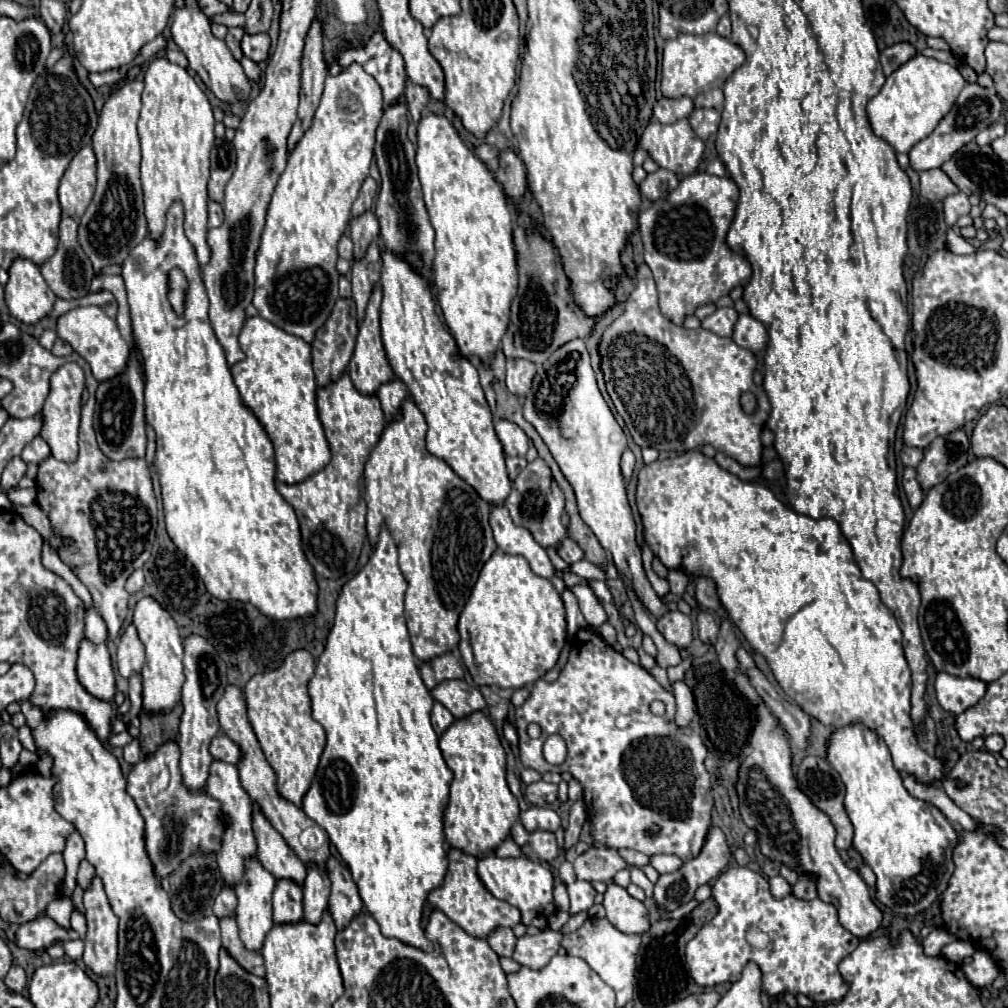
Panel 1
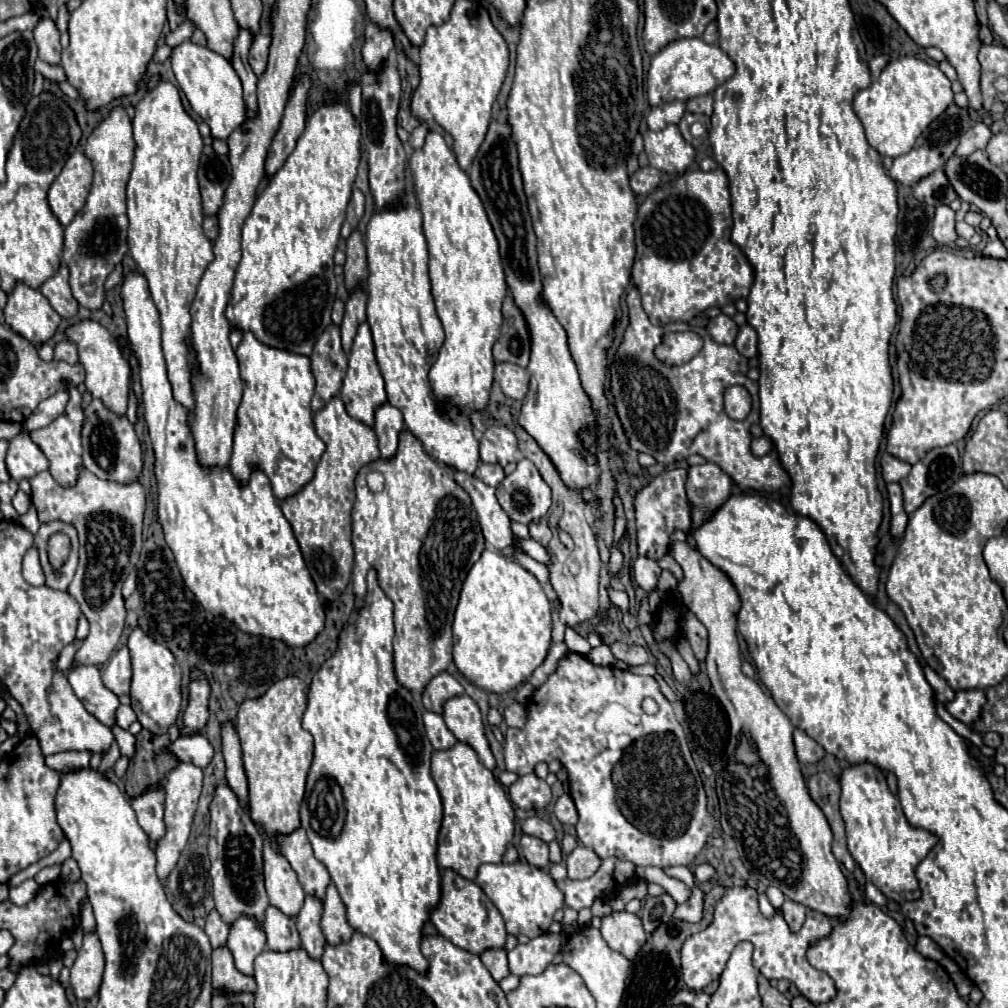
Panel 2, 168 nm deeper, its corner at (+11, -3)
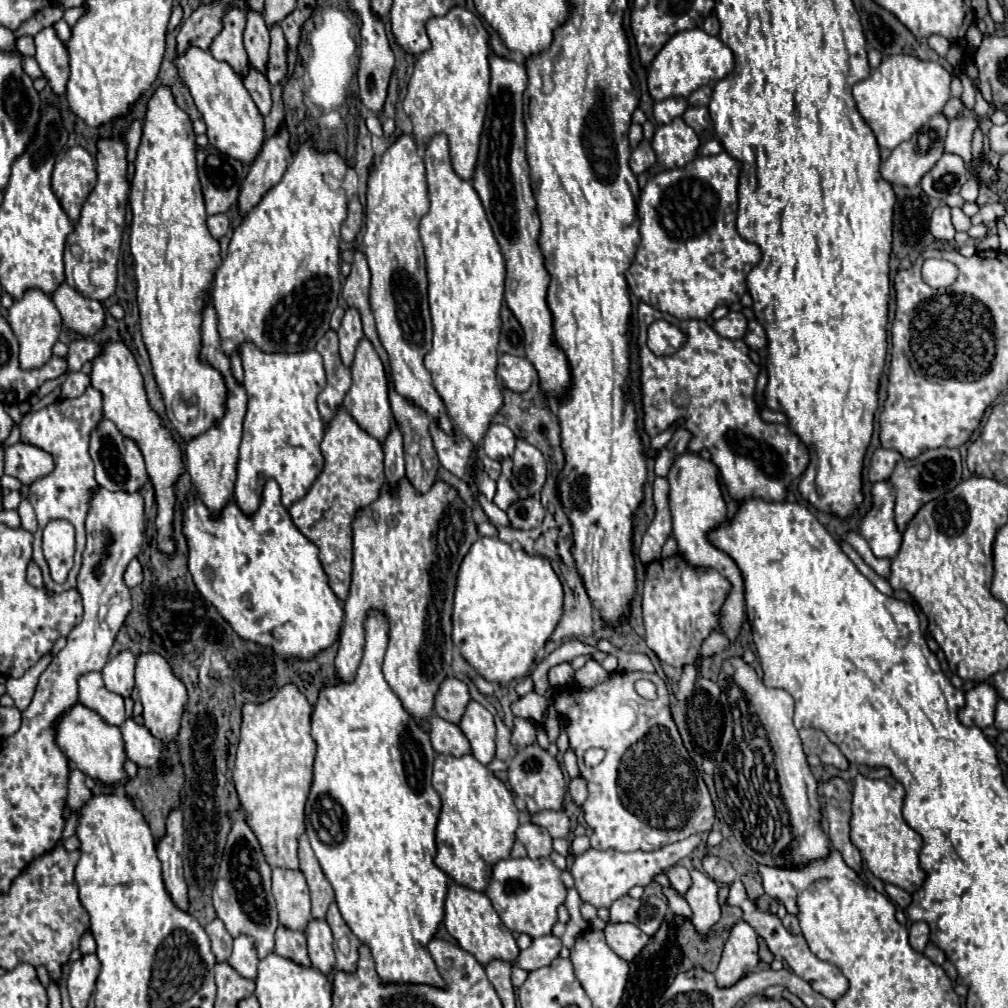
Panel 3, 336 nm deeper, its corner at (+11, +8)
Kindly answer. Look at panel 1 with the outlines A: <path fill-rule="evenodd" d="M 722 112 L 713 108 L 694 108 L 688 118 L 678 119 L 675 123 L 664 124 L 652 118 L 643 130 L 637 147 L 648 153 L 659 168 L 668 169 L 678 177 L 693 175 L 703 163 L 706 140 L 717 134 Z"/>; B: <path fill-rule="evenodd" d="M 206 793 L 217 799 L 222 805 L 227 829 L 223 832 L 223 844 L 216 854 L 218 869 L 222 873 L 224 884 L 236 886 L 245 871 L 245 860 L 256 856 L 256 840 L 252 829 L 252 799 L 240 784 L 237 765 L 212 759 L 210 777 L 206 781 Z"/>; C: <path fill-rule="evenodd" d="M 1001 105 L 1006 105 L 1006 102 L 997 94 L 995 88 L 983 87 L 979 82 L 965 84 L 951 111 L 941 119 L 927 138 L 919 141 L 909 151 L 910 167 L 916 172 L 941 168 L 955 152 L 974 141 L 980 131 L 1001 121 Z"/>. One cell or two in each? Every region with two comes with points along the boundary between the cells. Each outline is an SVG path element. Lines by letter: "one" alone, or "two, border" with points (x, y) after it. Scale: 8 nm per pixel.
A: two, border (688, 118), (690, 127), (703, 142)
B: one
C: one

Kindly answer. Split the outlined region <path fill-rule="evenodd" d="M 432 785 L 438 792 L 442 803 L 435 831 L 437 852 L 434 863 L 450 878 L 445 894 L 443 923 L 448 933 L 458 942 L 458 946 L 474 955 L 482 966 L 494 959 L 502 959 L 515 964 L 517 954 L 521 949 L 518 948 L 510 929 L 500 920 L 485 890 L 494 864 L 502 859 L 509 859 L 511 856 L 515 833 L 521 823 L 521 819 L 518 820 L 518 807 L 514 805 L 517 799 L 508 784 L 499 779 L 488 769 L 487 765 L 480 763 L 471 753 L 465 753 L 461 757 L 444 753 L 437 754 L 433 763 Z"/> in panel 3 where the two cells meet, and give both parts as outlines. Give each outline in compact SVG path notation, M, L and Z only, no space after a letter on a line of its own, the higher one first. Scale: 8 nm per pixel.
M465 753L461 757L437 754L433 763L432 785L442 803L435 831L437 852L434 863L444 871L450 881L470 887L474 891L485 892L494 864L511 856L515 833L521 823L521 819L518 820L518 807L514 805L517 799L508 784L471 753Z
M450 881L445 894L443 923L448 933L458 942L458 946L474 955L482 966L494 959L515 964L517 954L521 951L512 932L502 923L485 892L474 891L470 887Z

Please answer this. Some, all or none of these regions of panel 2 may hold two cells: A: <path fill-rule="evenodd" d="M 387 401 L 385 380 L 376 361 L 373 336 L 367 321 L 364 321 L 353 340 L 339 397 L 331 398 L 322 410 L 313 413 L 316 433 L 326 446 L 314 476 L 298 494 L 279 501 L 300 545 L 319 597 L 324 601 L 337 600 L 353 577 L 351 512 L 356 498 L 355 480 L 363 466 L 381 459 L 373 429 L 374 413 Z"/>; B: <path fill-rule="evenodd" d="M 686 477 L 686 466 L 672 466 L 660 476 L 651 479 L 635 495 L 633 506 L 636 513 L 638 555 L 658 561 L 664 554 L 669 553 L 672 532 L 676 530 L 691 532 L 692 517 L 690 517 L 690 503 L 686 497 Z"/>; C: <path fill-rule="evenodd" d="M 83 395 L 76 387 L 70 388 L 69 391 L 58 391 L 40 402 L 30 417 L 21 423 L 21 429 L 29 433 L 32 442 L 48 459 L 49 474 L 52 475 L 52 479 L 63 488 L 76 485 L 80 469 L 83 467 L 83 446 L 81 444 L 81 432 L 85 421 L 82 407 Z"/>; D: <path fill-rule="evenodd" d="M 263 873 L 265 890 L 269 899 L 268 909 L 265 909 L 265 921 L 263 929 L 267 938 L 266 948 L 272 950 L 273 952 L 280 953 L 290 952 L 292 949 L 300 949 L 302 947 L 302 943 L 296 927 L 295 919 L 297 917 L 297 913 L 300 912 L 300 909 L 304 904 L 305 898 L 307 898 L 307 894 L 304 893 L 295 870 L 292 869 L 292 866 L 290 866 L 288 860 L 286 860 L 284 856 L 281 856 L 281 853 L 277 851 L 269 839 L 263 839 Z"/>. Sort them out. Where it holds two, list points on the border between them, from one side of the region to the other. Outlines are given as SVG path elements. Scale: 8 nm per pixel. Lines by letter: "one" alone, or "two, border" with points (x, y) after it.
A: two, border (339, 397), (345, 410), (352, 417), (372, 428)
B: one
C: two, border (69, 391), (68, 400), (63, 412), (43, 427), (28, 432)
D: two, border (269, 905), (277, 907), (294, 919)

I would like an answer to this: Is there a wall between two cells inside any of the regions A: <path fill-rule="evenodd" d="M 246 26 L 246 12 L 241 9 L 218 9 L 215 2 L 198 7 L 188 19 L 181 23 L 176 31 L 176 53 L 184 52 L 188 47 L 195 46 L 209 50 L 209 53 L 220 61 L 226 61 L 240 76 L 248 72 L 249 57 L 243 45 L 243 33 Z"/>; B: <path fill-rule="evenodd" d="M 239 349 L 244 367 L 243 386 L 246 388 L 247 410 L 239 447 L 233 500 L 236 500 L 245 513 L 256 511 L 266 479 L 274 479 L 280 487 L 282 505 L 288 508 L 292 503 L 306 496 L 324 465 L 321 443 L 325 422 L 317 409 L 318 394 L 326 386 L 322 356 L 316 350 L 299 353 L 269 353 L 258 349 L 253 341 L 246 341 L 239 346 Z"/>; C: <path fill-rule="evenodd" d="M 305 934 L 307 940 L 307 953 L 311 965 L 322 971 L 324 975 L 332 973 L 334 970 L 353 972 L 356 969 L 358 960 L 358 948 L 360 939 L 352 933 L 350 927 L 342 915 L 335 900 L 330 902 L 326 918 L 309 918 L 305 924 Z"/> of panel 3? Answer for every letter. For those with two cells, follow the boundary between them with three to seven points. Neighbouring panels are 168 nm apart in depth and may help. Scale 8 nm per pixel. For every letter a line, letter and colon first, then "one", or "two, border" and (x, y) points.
A: two, border (224, 9), (221, 17), (221, 28), (213, 37), (209, 44), (209, 49)
B: one
C: two, border (326, 918), (325, 921), (332, 933), (335, 969)

